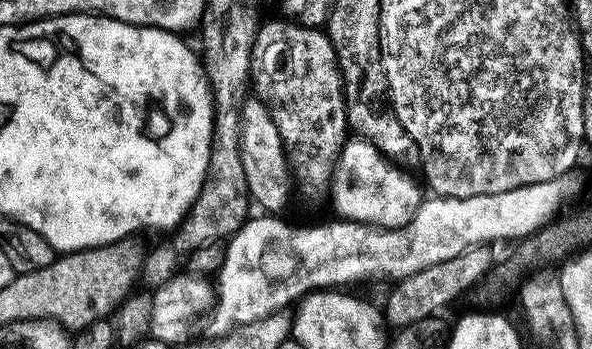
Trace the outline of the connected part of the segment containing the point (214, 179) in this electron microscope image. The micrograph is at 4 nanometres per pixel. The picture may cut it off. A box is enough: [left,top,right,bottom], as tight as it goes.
[139,117,251,288]

